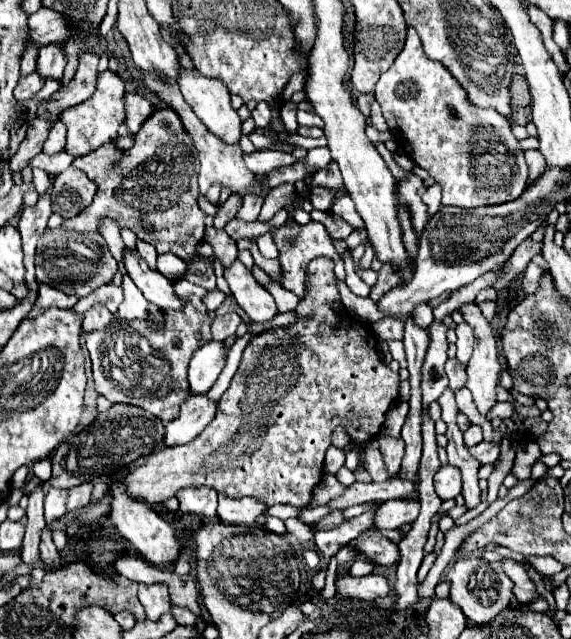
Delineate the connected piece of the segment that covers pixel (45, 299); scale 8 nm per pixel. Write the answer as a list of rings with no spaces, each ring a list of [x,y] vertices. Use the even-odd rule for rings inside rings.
[[[40,284],[38,298],[36,298],[28,318],[36,318],[38,314],[42,314],[42,310],[48,310],[52,306],[56,306],[56,308],[72,308],[76,302],[78,302],[76,296],[68,296],[68,294],[56,290],[56,288],[48,286],[48,284]]]

